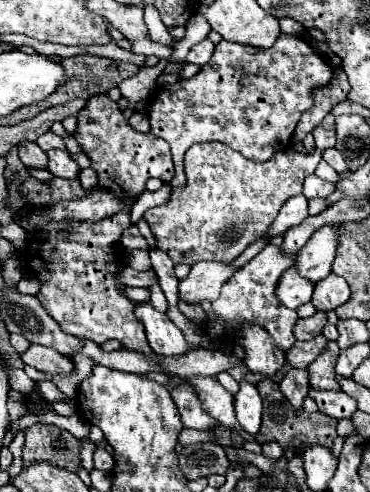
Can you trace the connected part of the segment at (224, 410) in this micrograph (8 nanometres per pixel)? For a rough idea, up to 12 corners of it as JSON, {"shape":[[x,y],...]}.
{"shape":[[192,377],[198,397],[224,427],[236,429],[234,397],[214,377]]}

